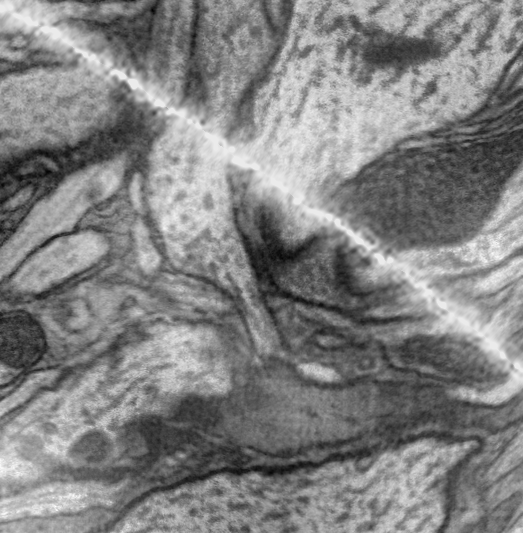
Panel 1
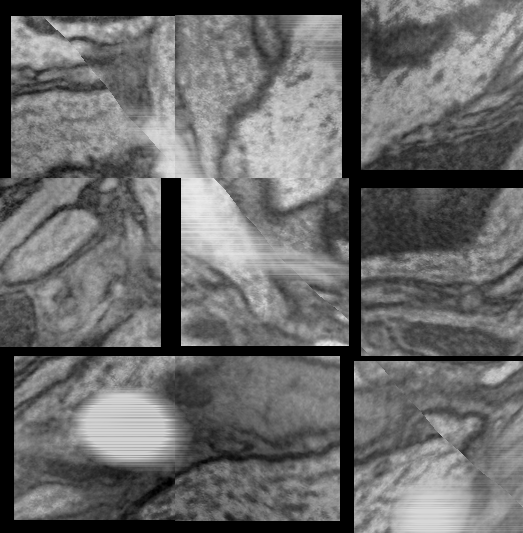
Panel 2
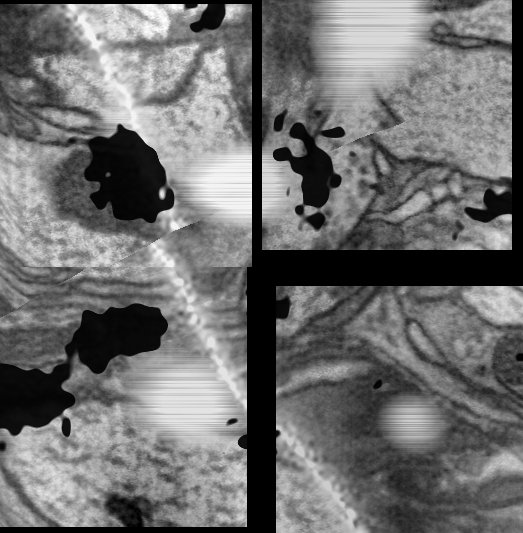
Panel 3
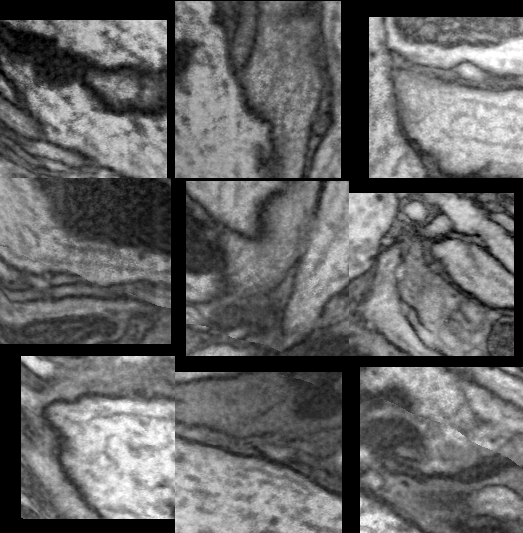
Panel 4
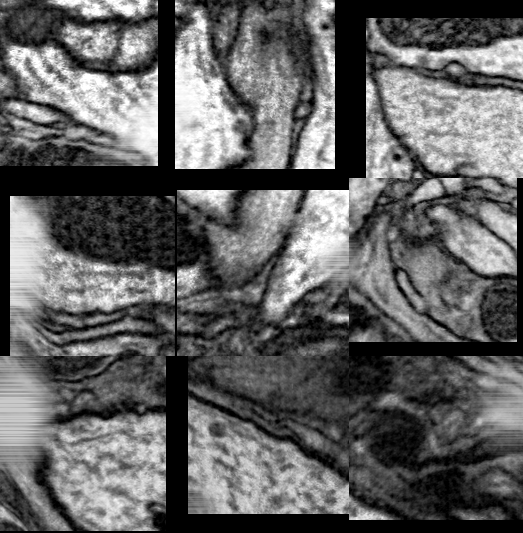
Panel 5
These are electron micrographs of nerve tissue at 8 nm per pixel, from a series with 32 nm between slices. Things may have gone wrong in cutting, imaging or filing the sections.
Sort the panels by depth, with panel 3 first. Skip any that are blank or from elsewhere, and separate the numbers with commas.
3, 5, 4, 2, 1

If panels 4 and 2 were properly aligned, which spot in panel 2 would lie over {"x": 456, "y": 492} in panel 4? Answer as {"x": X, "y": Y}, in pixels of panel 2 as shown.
{"x": 85, "y": 488}

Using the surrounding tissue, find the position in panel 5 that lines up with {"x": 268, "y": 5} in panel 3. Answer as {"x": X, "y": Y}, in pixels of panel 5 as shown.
{"x": 248, "y": 8}

